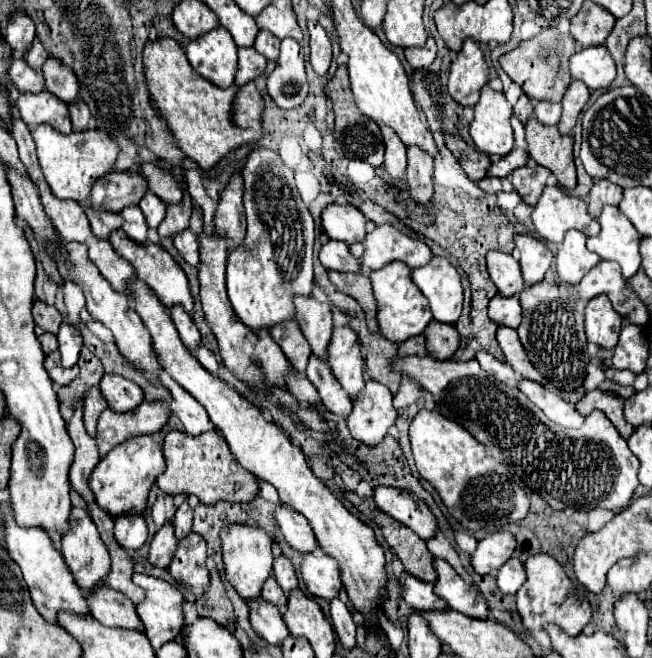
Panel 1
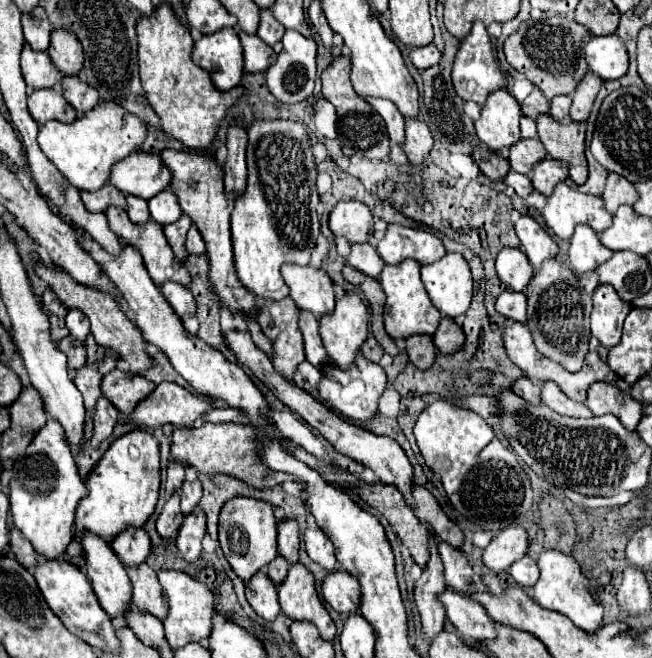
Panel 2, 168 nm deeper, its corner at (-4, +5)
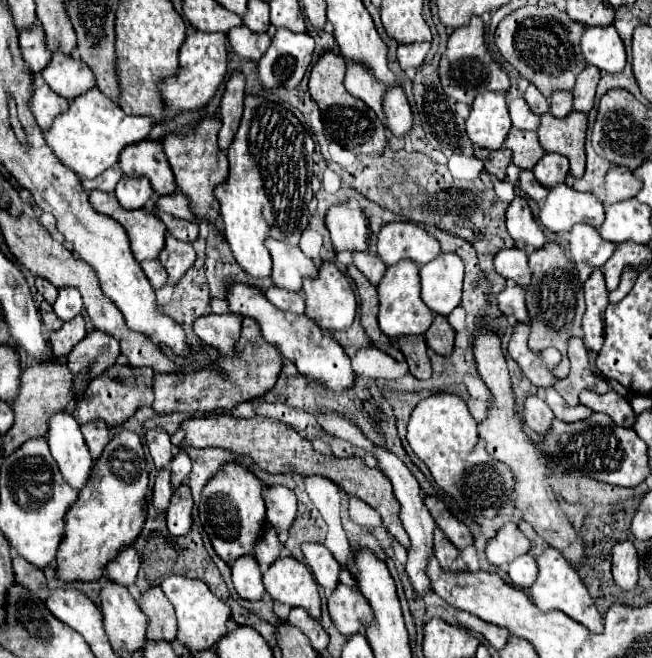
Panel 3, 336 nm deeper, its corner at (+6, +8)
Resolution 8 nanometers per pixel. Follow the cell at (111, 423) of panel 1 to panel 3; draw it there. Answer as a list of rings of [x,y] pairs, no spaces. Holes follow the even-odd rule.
[[[251,317],[243,319],[243,333],[237,343],[237,357],[219,357],[225,375],[213,371],[197,371],[191,375],[181,373],[155,373],[153,377],[153,405],[155,413],[211,413],[217,409],[233,409],[237,403],[255,399],[267,393],[283,369],[281,353],[261,337],[261,327]]]

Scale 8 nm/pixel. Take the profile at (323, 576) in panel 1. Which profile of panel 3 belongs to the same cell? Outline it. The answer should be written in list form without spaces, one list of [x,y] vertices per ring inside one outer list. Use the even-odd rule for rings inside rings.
[[[339,583],[333,595],[327,597],[327,609],[333,623],[345,637],[363,631],[373,621],[373,611],[369,609],[365,597],[345,583]]]

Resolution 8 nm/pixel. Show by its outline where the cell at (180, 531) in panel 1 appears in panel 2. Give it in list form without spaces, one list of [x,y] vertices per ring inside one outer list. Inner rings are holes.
[[[185,480],[183,486],[181,486],[181,508],[185,514],[189,514],[193,510],[193,506],[197,506],[201,498],[201,482],[195,480],[195,482],[189,482]]]

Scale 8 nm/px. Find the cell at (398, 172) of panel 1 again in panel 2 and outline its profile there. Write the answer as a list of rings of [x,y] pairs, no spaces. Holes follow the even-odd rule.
[[[369,96],[367,102],[383,116],[391,140],[397,142],[397,144],[403,144],[403,140],[405,140],[405,120],[403,120],[401,112],[397,110],[397,106],[391,100],[373,98],[373,96]]]

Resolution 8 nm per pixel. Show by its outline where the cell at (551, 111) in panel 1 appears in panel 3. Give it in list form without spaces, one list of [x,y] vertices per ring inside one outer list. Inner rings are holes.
[[[555,91],[551,97],[549,97],[549,113],[553,117],[567,117],[571,113],[571,101],[573,101],[573,95],[569,91]]]

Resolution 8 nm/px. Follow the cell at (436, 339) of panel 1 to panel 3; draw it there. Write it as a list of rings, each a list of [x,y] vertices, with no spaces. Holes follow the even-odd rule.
[[[437,315],[431,323],[431,327],[425,333],[425,341],[427,347],[431,347],[435,353],[439,355],[449,355],[453,351],[453,343],[455,343],[455,331],[453,327],[447,323],[447,317]]]

